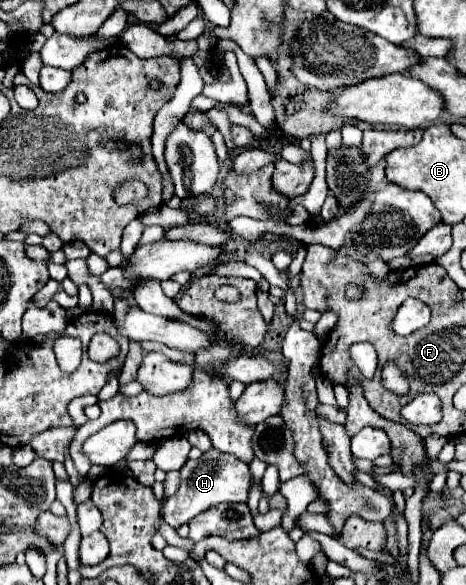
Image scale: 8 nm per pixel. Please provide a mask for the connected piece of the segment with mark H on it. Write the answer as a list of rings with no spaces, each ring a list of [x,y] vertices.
[[[209,449],[195,461],[187,461],[181,467],[181,485],[175,495],[171,495],[163,507],[161,517],[167,525],[177,529],[183,523],[189,523],[195,515],[219,503],[247,503],[249,489],[253,487],[253,477],[249,473],[249,465],[241,463],[235,455],[225,455],[217,449]]]

